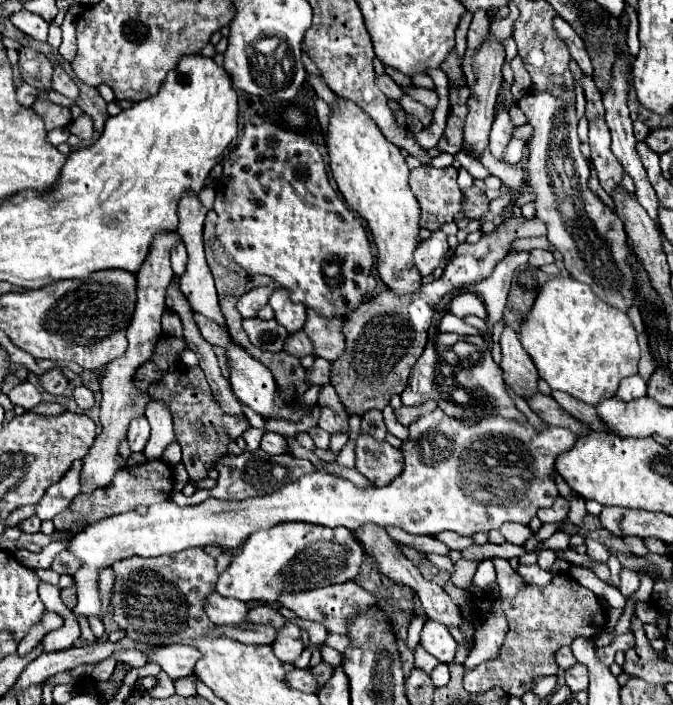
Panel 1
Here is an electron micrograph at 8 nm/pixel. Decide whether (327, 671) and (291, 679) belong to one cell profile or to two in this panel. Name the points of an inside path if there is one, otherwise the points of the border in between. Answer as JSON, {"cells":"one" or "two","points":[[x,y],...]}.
{"cells":"two","points":[[309,669],[315,676],[318,690]]}

